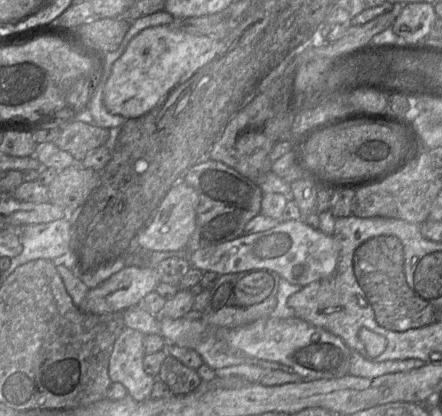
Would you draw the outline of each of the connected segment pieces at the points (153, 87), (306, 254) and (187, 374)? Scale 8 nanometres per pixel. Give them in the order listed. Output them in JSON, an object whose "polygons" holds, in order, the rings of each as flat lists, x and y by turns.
{"polygons":[[[170,25,146,28,128,44,112,66,104,88,104,105,111,114,126,119,152,110,170,90,226,51,226,39,183,32]],[[288,220,280,221,277,226,266,231,241,235,228,242,188,252,187,258,192,267,203,272,213,271,223,275,268,269,277,272,290,283,304,287,336,270,339,243,333,235,324,234,303,220]],[[167,356,164,360,157,379,163,382,174,395,188,394,202,383,196,370,185,366,172,356]]]}

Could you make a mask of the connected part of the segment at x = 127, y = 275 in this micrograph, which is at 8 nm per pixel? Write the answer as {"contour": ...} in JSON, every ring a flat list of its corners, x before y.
{"contour":[[126,266,89,290,85,298,85,312,122,313,128,308,141,305,144,297,155,291,158,283,155,268]]}

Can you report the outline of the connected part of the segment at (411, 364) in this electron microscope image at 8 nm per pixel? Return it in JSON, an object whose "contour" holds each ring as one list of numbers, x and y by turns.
{"contour":[[351,350,348,375,365,378,376,378,388,373,409,371,422,367,425,364,426,362,413,358,373,362,363,357,358,351]]}

